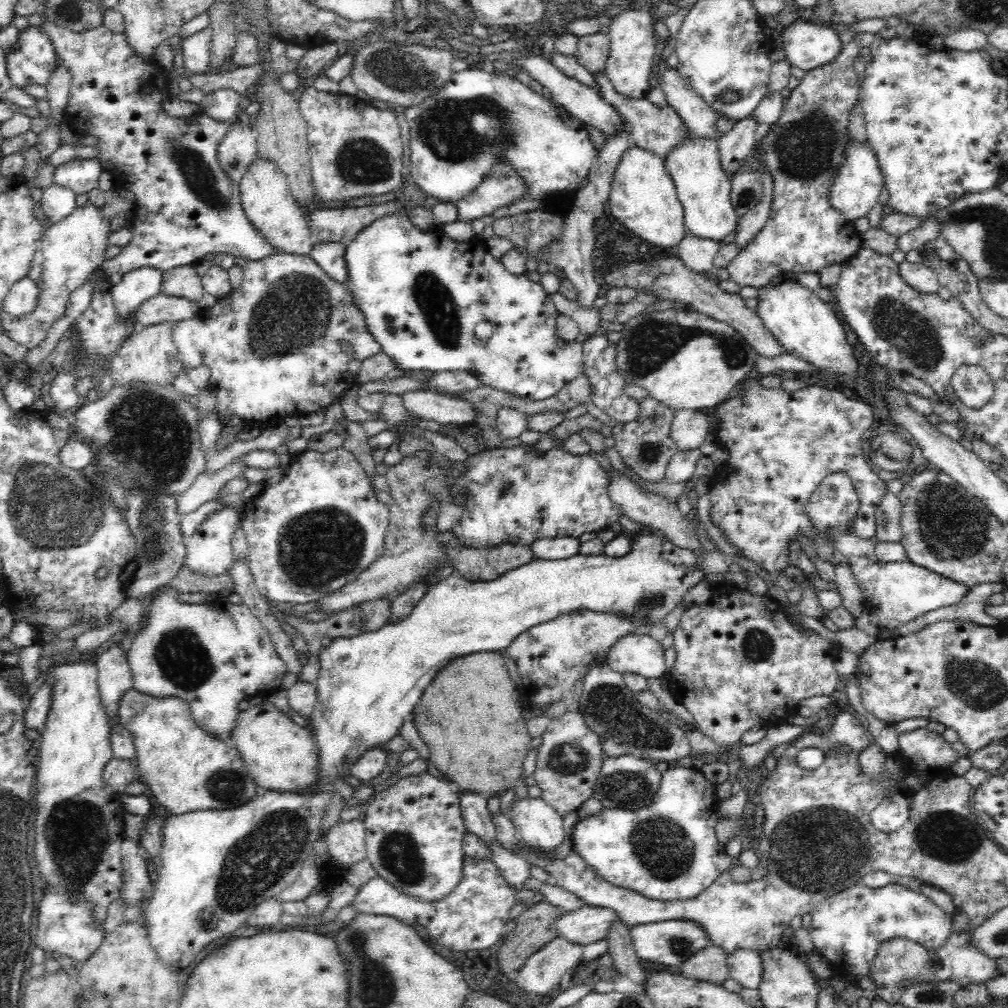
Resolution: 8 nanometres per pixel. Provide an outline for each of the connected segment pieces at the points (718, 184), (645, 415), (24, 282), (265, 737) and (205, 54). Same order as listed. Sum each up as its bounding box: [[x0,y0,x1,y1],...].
[[663,134,738,242],[610,397,679,484],[2,275,37,316],[229,700,317,791],[181,26,212,74]]

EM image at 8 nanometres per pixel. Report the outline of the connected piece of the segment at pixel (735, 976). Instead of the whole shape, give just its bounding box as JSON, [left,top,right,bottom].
[726,948,761,988]

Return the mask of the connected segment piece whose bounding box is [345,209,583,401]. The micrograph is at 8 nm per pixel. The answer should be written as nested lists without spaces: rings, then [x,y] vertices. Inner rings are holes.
[[[398,209],[391,212],[390,215],[384,215],[373,220],[368,226],[365,226],[356,236],[356,239],[345,248],[345,258],[346,267],[348,267],[348,282],[345,286],[350,291],[356,306],[360,307],[360,311],[364,313],[368,329],[382,346],[382,352],[392,357],[396,361],[396,366],[400,369],[431,370],[434,373],[444,371],[466,372],[468,370],[478,379],[478,383],[482,387],[536,401],[546,400],[546,398],[556,395],[558,391],[568,386],[582,372],[583,348],[581,343],[568,343],[557,336],[556,321],[559,311],[552,304],[550,295],[544,291],[540,283],[528,281],[525,275],[514,276],[511,272],[508,272],[502,262],[488,254],[488,247],[486,247],[484,240],[475,237],[471,240],[464,240],[464,242],[457,242],[451,240],[439,230],[422,231],[408,219],[406,211]],[[480,322],[490,322],[492,328],[494,328],[492,338],[486,340],[482,346],[478,346],[478,342],[482,342],[482,340],[478,340],[478,336],[476,336],[476,326]]]

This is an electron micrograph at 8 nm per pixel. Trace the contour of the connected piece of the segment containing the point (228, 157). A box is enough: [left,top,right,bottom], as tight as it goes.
[218,119,257,184]

